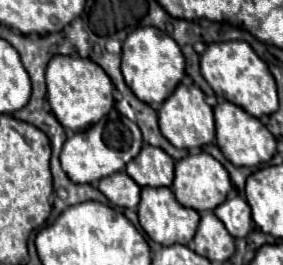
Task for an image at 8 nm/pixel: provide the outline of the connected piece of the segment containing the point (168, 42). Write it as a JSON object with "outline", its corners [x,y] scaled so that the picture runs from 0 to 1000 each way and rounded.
{"outline":[[[491,102],[435,162],[435,238],[428,268],[449,328],[477,351],[484,374],[505,374],[519,396],[569,396],[640,313],[654,283],[654,215],[633,170],[576,117],[548,102]]]}

